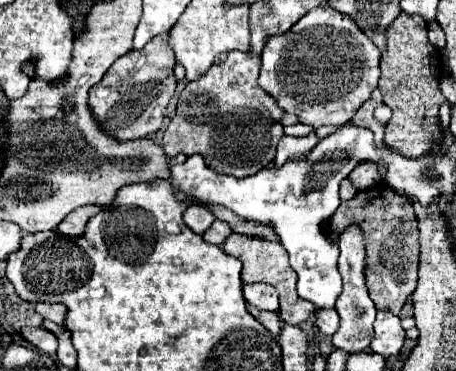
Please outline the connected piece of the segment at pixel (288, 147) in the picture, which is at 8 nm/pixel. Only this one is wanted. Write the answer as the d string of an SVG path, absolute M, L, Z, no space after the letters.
M316 133L308 135L308 137L288 137L284 135L278 143L278 153L276 153L276 159L274 159L274 167L282 167L288 159L294 159L294 157L304 157L312 151L312 147L318 145L318 137Z

